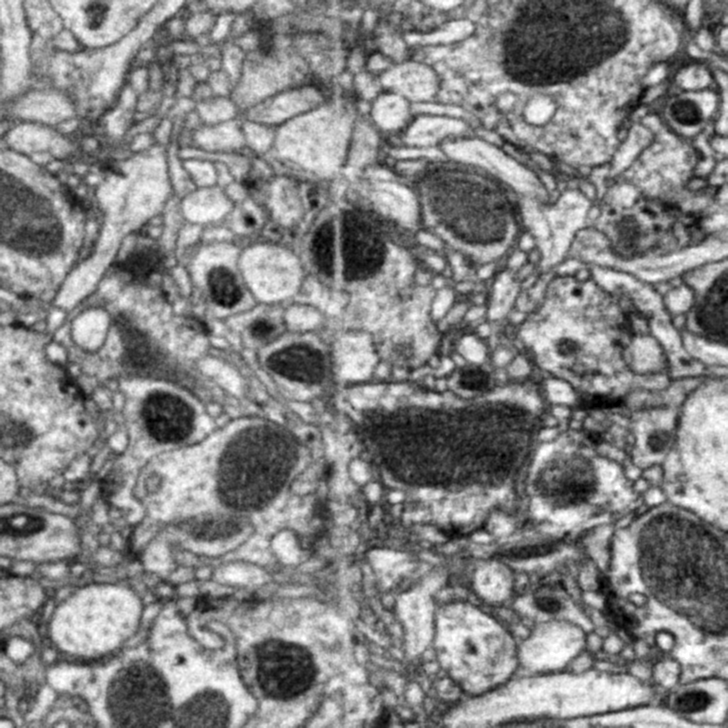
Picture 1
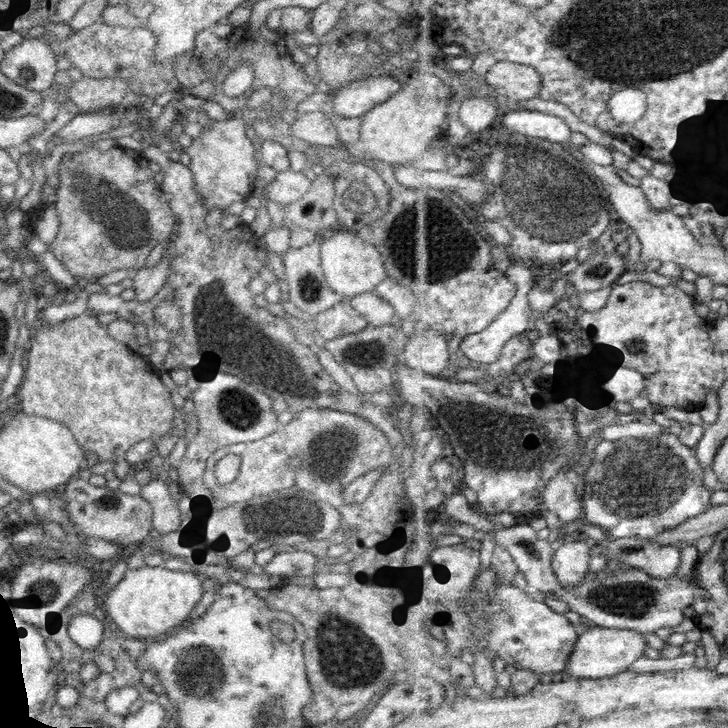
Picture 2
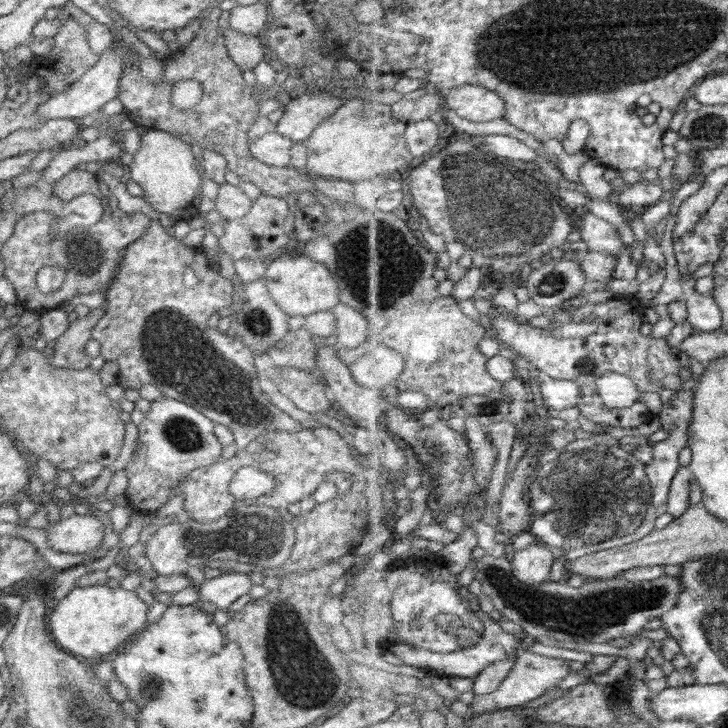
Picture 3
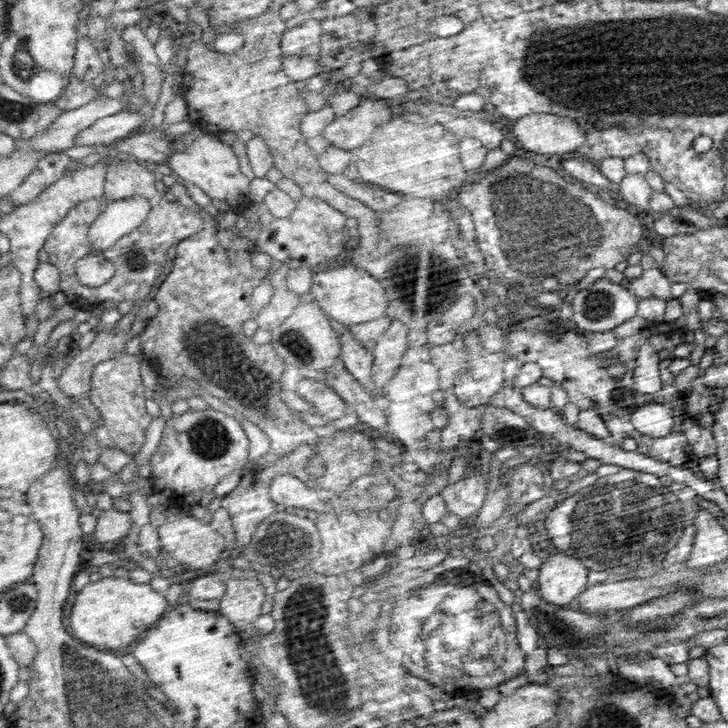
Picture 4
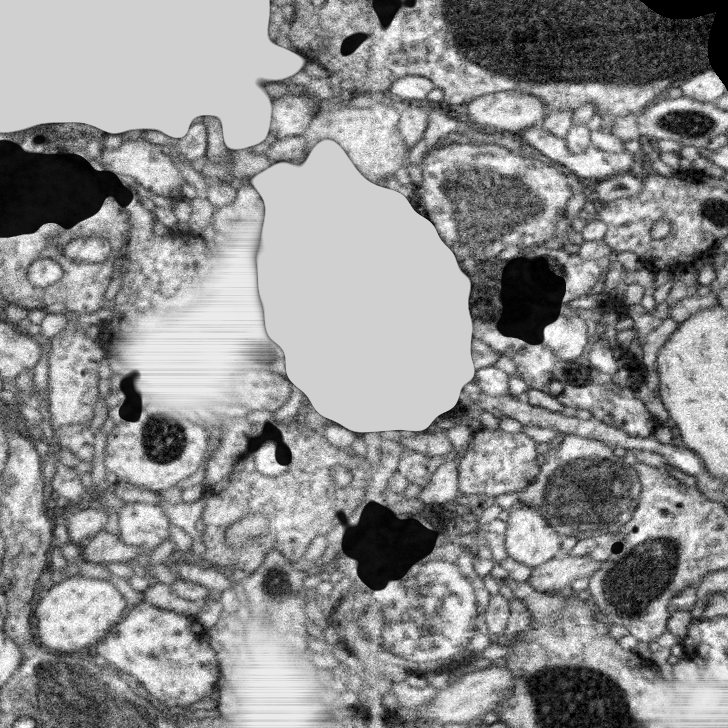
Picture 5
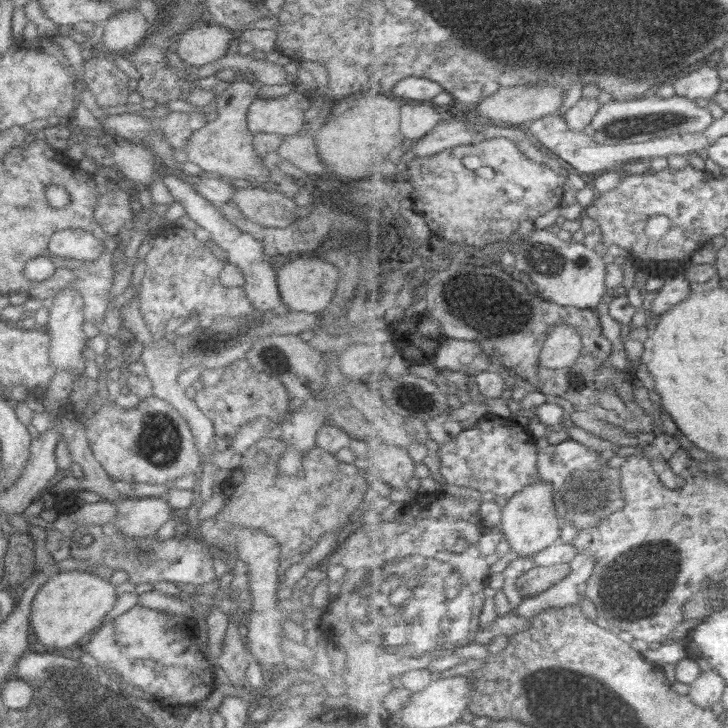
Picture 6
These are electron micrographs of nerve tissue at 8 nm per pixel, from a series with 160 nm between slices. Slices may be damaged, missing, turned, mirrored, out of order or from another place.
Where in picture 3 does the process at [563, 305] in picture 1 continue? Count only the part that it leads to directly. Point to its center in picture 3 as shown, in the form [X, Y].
[619, 347]

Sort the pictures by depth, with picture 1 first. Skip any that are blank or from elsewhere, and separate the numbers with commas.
1, 2, 3, 4, 5, 6

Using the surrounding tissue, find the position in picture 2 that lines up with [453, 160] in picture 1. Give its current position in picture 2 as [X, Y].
[539, 157]

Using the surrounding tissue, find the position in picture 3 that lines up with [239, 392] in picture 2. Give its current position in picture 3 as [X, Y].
[193, 414]

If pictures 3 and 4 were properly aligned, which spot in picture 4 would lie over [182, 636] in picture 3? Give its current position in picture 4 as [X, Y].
[207, 638]

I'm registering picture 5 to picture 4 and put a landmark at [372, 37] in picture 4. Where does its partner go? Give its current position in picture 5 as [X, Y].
[307, 25]

